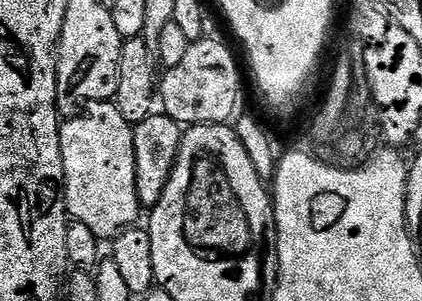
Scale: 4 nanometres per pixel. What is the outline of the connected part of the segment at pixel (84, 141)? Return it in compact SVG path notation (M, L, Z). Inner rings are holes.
M112 101L87 106L60 126L64 202L68 204L69 218L86 223L98 239L115 239L125 229L133 228L142 214L136 190L133 128Z

